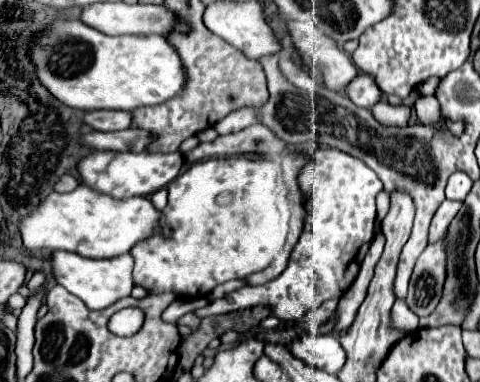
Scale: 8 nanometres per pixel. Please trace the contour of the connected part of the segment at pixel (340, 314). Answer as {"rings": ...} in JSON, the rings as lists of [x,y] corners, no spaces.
{"rings":[[[379,231],[373,239],[373,245],[369,247],[369,253],[365,255],[363,259],[363,265],[361,265],[361,271],[355,279],[355,283],[351,285],[351,289],[341,297],[339,301],[339,307],[337,307],[337,325],[335,325],[335,331],[341,331],[341,329],[347,329],[355,315],[357,315],[357,309],[359,305],[363,303],[365,299],[365,293],[367,293],[367,287],[371,283],[371,277],[373,277],[373,269],[383,253],[383,245],[385,245],[385,235]]]}

